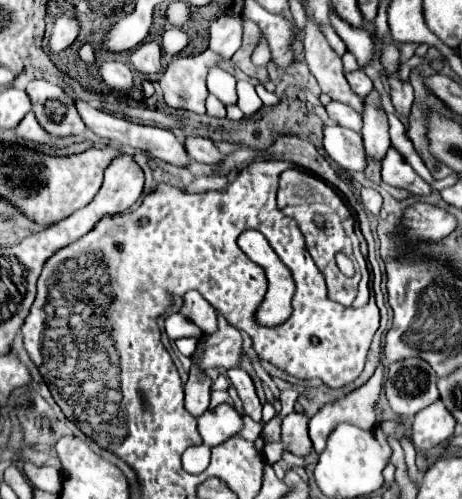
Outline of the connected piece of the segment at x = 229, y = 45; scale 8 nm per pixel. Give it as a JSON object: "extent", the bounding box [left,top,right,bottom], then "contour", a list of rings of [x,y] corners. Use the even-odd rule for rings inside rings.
{"extent":[209,16,241,58],"contour":[[[221,16],[211,24],[209,48],[223,58],[231,58],[241,46],[241,18]]]}

